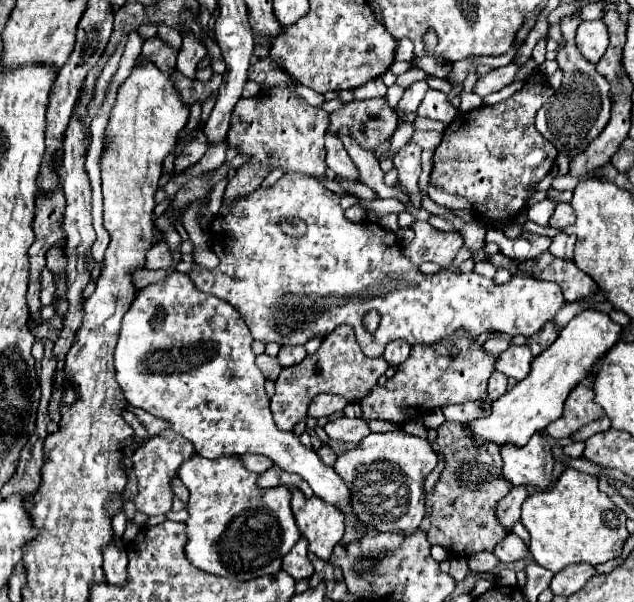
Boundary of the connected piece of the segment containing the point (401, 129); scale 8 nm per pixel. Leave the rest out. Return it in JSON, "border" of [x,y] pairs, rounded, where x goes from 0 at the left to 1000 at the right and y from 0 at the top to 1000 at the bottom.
{"border":[[[637,204],[631,208],[617,229],[614,249],[631,248],[640,241],[653,219],[655,211],[651,204]]]}

